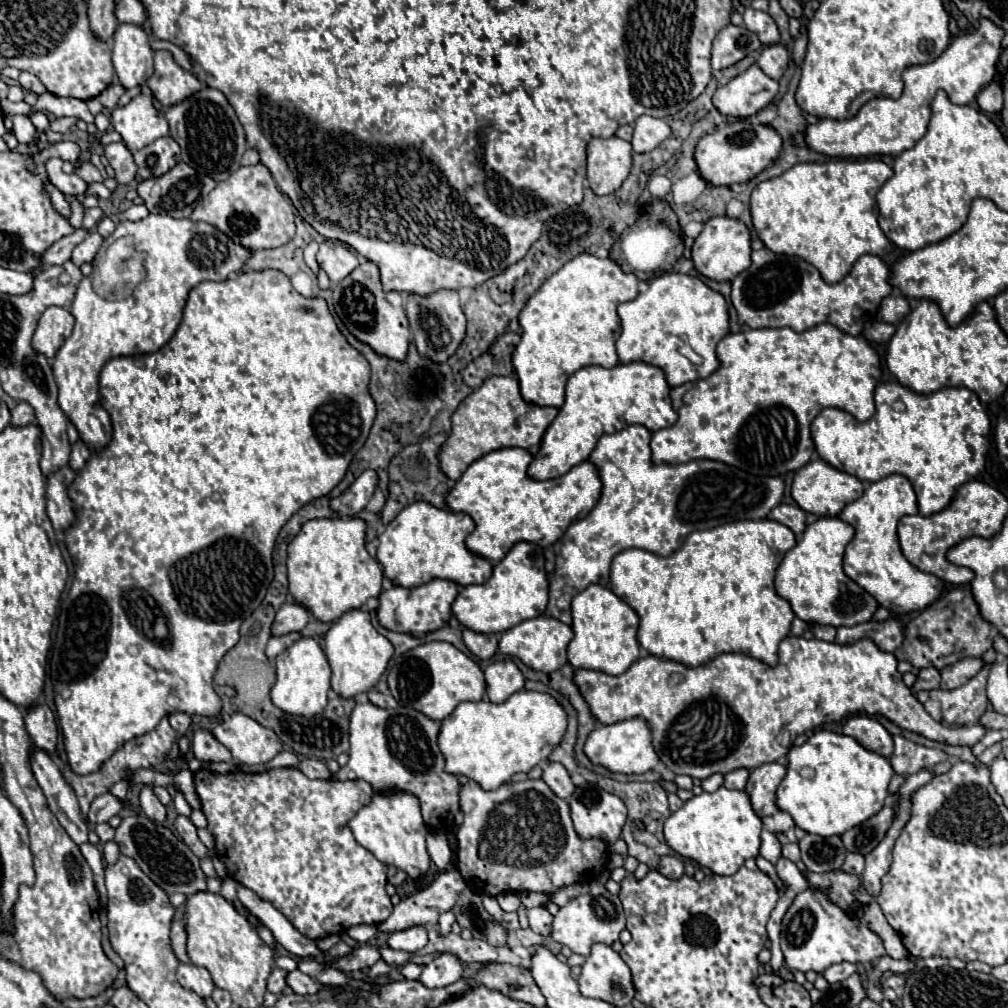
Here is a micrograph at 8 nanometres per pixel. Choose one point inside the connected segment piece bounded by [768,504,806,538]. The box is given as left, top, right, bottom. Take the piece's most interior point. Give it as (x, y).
(794, 517)

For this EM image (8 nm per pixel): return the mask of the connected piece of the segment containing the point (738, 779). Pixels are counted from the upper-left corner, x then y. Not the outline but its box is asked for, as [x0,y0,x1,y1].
[724,768,750,790]

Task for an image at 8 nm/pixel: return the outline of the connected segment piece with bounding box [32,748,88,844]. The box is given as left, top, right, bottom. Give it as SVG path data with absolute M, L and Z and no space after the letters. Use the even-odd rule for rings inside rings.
M34 748L32 772L48 800L52 814L58 818L68 836L76 844L88 842L88 826L78 810L78 800L74 798L74 790L70 790L70 784L62 778L62 772L46 752Z

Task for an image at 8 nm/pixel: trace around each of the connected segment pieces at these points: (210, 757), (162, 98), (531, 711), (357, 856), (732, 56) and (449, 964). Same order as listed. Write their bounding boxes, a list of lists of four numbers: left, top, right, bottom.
[[192,728,234,762],[148,52,202,106],[438,690,568,790],[194,768,392,940],[712,24,762,70],[420,952,464,988]]

